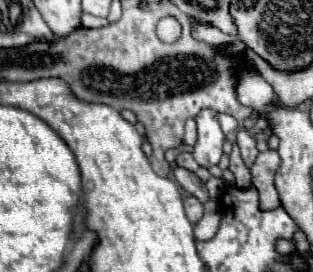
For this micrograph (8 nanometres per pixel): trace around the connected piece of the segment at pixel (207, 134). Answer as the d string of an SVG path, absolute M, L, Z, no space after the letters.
M202 109L194 121L198 127L198 141L194 145L194 159L200 167L212 167L218 165L222 157L222 145L224 145L224 131L220 127L220 121L216 119L218 111L214 109Z

